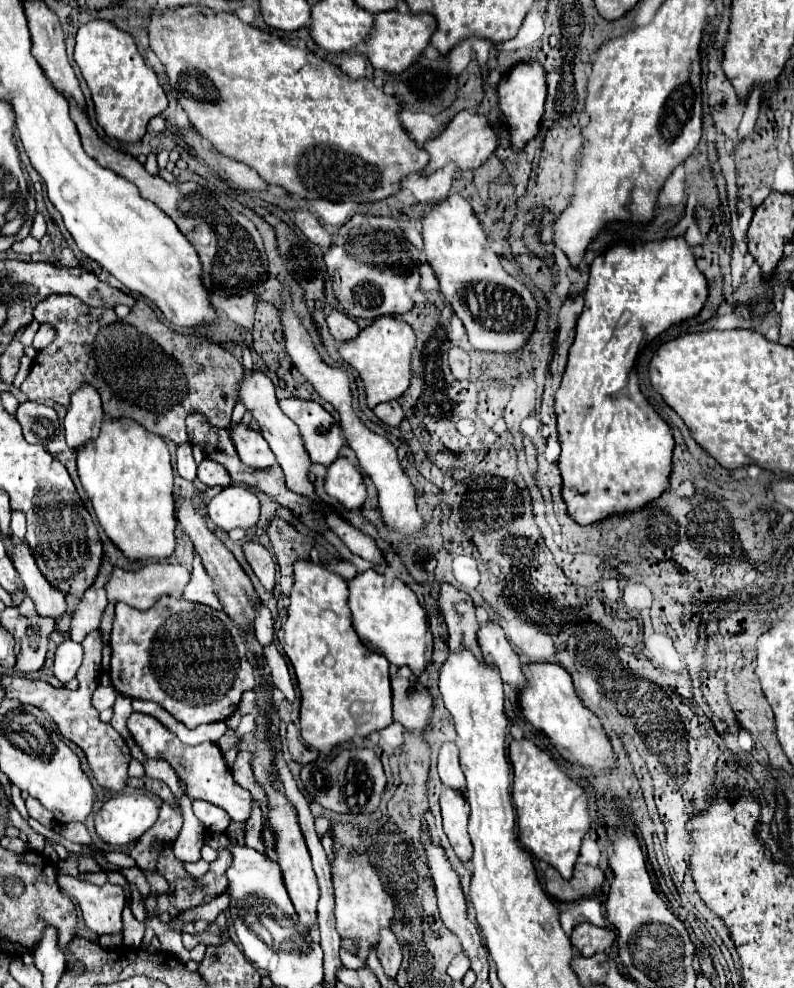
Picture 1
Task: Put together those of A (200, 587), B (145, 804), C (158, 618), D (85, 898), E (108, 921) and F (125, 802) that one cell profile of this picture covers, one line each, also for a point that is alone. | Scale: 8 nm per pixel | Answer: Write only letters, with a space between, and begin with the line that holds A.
A
B F
C
D E

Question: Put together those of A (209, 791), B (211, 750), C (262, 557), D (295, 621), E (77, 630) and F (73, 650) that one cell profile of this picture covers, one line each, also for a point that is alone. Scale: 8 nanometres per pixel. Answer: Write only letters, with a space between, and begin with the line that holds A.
A B
C
D
E
F

